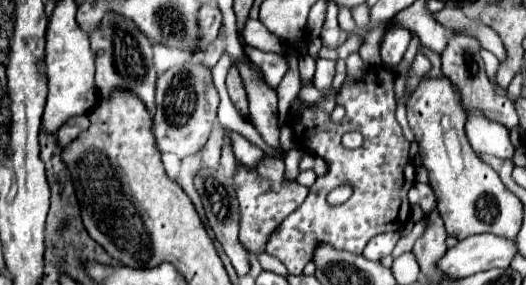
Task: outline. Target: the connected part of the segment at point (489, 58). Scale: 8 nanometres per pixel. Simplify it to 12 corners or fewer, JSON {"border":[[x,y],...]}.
{"border":[[481,49],[487,75],[495,81],[495,71],[499,67],[497,59],[491,51]]}

